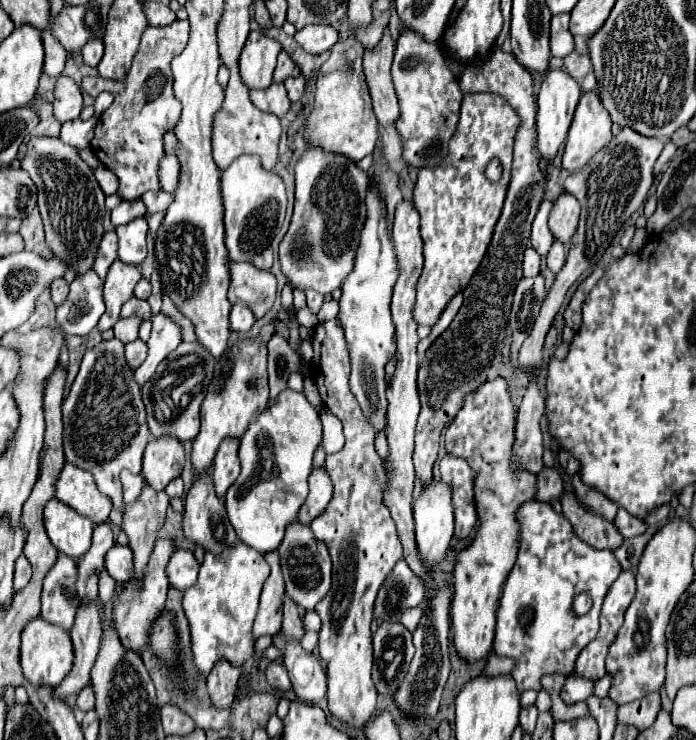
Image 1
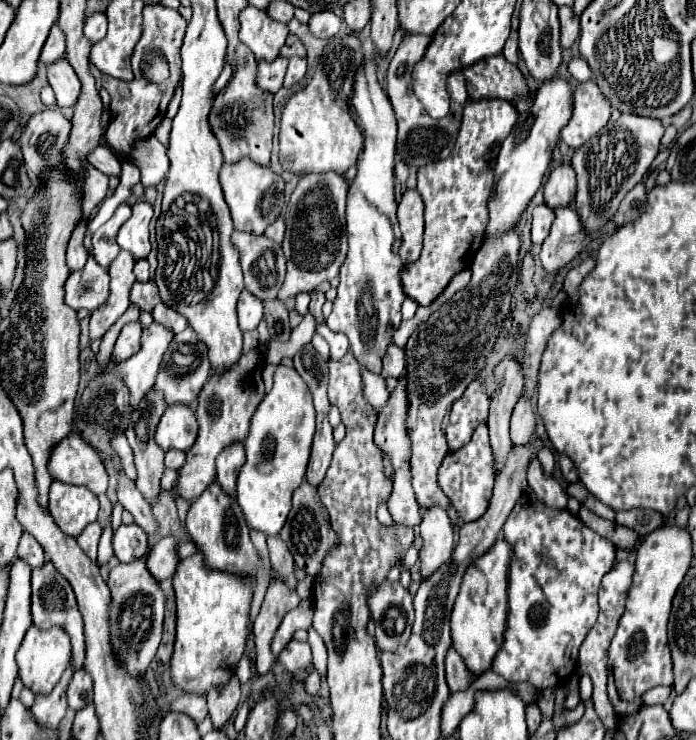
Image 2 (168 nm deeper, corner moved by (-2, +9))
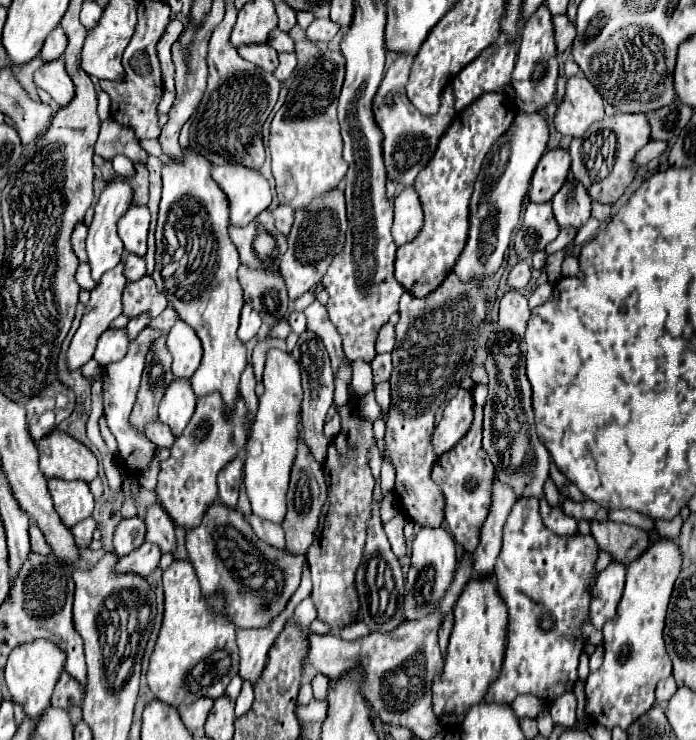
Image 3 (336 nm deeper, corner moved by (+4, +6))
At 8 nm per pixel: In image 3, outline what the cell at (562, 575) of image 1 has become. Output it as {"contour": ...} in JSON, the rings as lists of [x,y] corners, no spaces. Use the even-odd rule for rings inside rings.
{"contour":[[[536,498],[516,500],[504,526],[502,552],[494,568],[498,594],[508,608],[506,658],[504,658],[502,674],[486,694],[486,702],[512,704],[512,700],[518,694],[534,694],[548,704],[556,700],[556,696],[562,696],[564,692],[574,690],[574,684],[578,680],[578,656],[584,648],[580,624],[588,616],[592,570],[594,570],[596,556],[598,556],[598,546],[592,536],[584,536],[584,534],[556,536],[554,532],[548,532],[548,528],[544,528]]]}

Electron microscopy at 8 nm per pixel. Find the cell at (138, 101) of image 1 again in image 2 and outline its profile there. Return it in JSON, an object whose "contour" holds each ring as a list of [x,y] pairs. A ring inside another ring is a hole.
{"contour":[[[162,5],[144,7],[144,31],[132,53],[132,81],[120,81],[102,75],[102,87],[110,93],[110,123],[104,135],[106,145],[122,157],[130,157],[136,141],[150,137],[166,115],[166,107],[180,83],[180,47],[188,21],[176,11]]]}

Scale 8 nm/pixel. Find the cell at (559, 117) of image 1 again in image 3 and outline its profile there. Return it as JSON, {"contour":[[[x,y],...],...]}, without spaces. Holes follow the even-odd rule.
{"contour":[[[518,112],[508,132],[502,134],[490,148],[488,156],[484,158],[482,170],[476,178],[470,200],[468,242],[452,268],[452,272],[460,276],[460,280],[486,280],[502,266],[512,230],[520,220],[522,200],[528,192],[532,172],[540,156],[544,154],[546,144],[548,144],[548,124],[544,120],[544,114]]]}

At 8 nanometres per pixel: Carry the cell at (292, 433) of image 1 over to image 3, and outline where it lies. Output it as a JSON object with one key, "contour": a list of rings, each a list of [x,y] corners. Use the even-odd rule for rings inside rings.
{"contour":[[[270,348],[266,354],[264,370],[264,394],[260,396],[260,408],[252,426],[252,436],[246,444],[244,480],[246,492],[252,504],[252,512],[260,518],[280,524],[286,516],[286,492],[290,480],[290,468],[298,446],[298,414],[302,404],[300,366],[298,362],[278,348]]]}

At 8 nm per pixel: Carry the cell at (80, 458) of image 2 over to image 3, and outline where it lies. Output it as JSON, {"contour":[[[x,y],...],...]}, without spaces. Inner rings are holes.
{"contour":[[[52,430],[44,436],[38,442],[38,450],[40,468],[46,478],[80,478],[92,482],[98,476],[98,464],[92,450],[62,430]]]}

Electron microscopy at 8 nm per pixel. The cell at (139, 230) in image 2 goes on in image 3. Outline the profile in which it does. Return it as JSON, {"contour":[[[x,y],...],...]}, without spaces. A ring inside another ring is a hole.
{"contour":[[[130,206],[128,212],[118,220],[118,234],[124,242],[124,248],[132,254],[144,256],[150,228],[148,206]]]}

